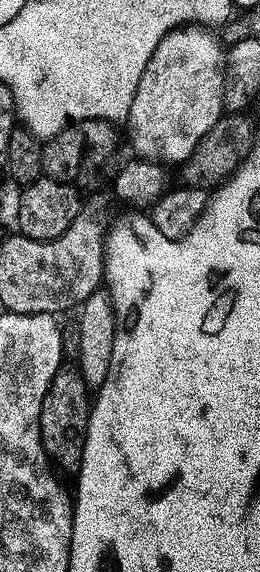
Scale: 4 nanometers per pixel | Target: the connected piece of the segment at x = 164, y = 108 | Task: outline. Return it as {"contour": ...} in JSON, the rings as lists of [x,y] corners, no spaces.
{"contour":[[[204,26],[177,28],[152,56],[126,121],[132,148],[141,161],[165,166],[187,164],[206,134],[224,119],[226,48],[215,35],[219,36]]]}

